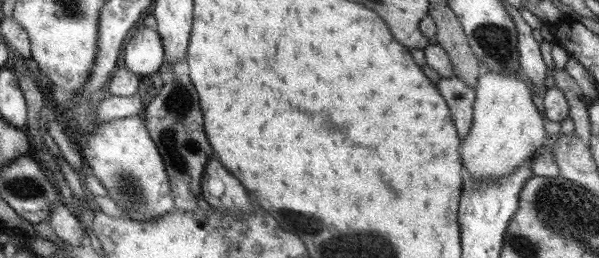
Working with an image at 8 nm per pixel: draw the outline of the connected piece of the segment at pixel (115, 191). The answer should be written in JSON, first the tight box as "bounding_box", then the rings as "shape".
{"bounding_box":[78,116,175,221],"shape":[[[137,116],[99,123],[90,138],[78,143],[85,163],[107,189],[107,198],[125,209],[125,217],[136,221],[155,219],[175,210],[169,177],[155,142]]]}

